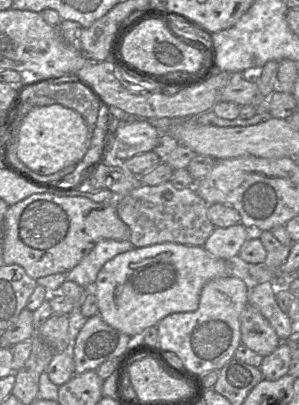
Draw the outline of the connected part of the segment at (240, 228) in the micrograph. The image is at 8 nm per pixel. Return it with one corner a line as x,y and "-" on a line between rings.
242,223
228,228
214,228
203,247
215,257
235,261
238,258
241,247
252,233
254,232

